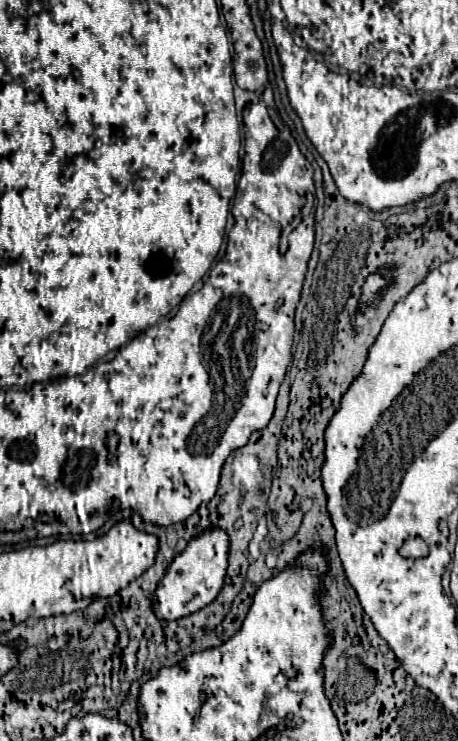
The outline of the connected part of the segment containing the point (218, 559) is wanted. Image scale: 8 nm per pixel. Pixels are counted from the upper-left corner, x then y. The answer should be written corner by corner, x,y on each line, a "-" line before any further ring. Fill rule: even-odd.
206,529
188,541
186,549
174,559
166,577
160,581
154,593
154,613
158,619
180,619
200,611
212,603
220,593
228,569
228,533
224,529

